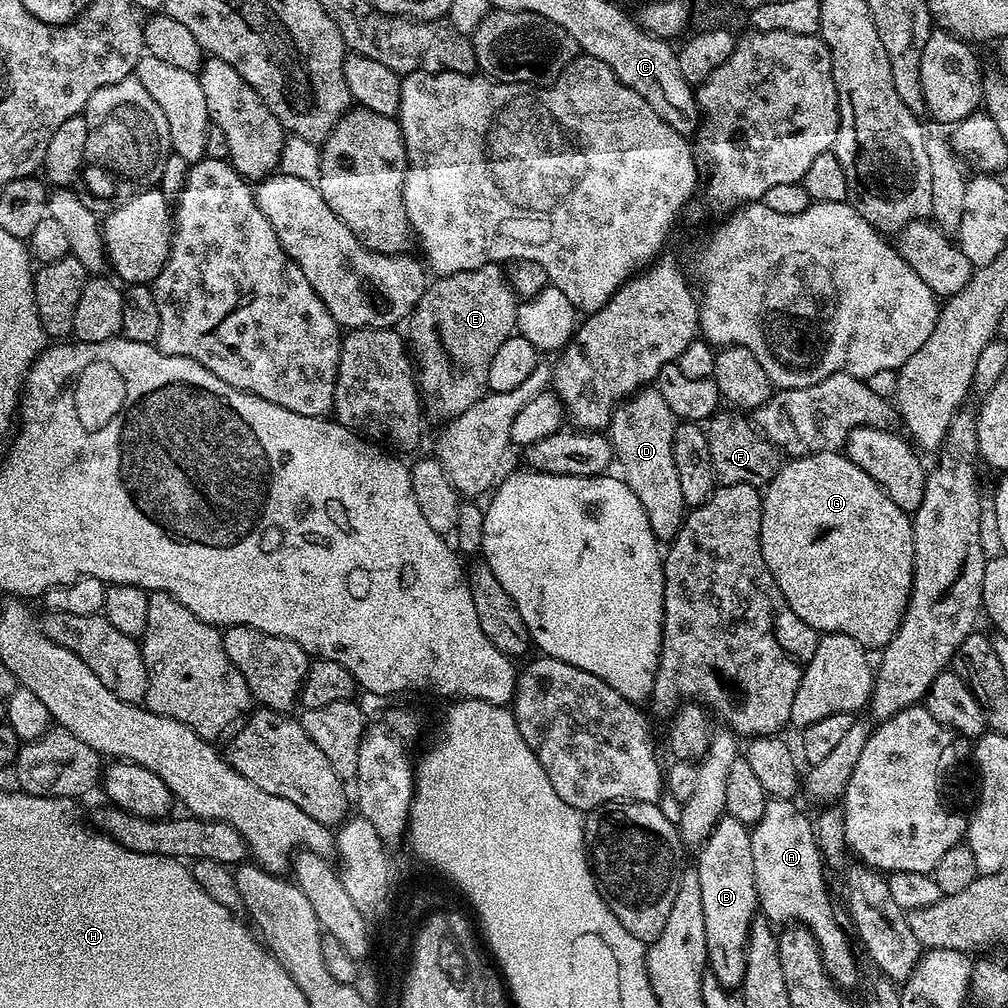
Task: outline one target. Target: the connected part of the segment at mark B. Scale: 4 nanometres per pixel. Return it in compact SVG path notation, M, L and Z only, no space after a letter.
M730 815L721 816L708 839L700 845L700 861L694 864L702 882L702 914L706 914L708 968L721 986L736 990L744 983L746 946L752 917L757 915L754 890L754 854L750 854L752 834L749 825Z

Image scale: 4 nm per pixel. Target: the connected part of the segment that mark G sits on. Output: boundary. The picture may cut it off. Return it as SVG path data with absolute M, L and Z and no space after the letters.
M819 452L809 456L798 456L781 463L780 469L774 474L774 478L766 485L762 492L762 530L760 531L760 545L762 546L762 558L766 558L766 566L770 574L774 574L774 582L778 582L778 590L786 598L790 610L806 622L817 634L827 634L829 632L841 632L854 642L858 642L865 650L883 649L889 644L892 636L898 630L902 622L904 612L908 609L908 599L912 593L912 571L914 570L914 530L912 529L912 516L903 512L854 462L850 462L847 455L840 452Z

